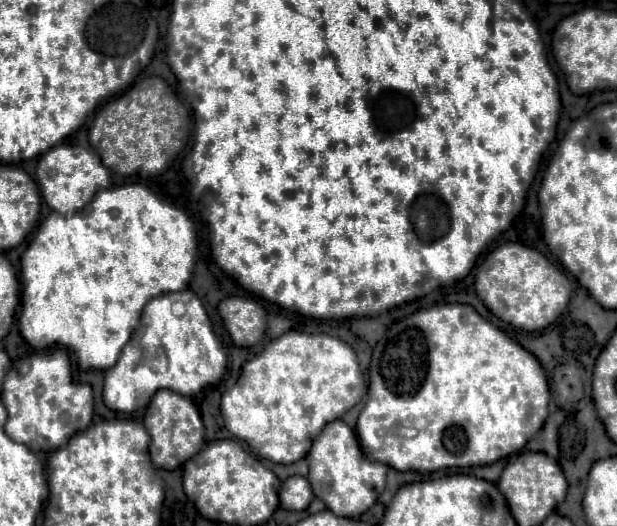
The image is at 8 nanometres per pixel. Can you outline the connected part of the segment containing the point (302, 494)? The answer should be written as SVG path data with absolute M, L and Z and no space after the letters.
M291 476L283 482L279 500L281 500L281 506L287 510L305 510L313 500L311 484L303 476Z

